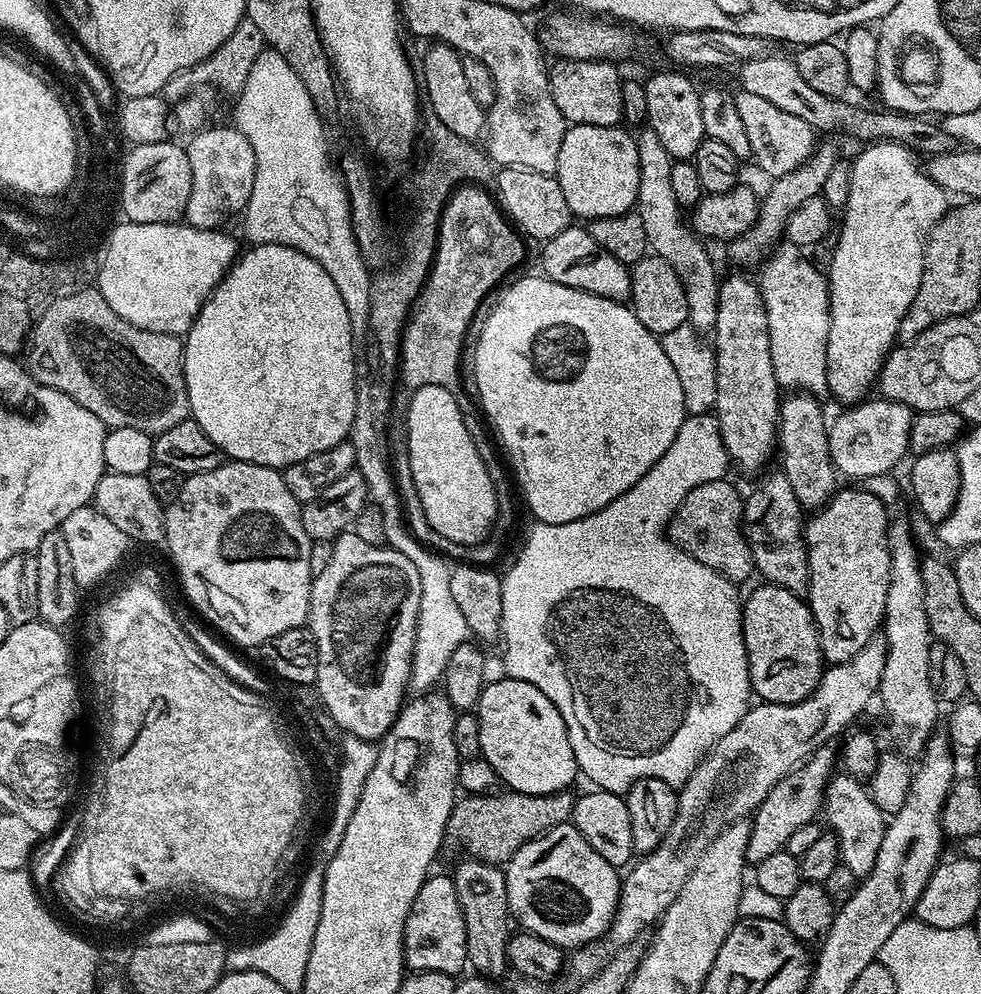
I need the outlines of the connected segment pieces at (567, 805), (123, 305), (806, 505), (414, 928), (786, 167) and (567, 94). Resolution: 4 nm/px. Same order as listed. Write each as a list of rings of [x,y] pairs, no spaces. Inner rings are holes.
[[[511,790],[493,791],[482,796],[465,795],[457,799],[448,819],[447,839],[457,840],[474,860],[497,866],[507,865],[508,859],[526,842],[559,824],[572,819],[574,796],[571,791],[549,796],[531,796]]]
[[[177,222],[174,224],[123,223],[124,224],[118,226],[116,224],[106,236],[106,247],[103,249],[99,266],[99,286],[102,298],[106,298],[106,302],[110,302],[110,310],[114,310],[114,314],[118,314],[118,318],[122,318],[126,322],[130,322],[142,330],[150,330],[151,332],[161,332],[162,334],[183,337],[192,328],[193,322],[196,321],[196,315],[200,313],[202,306],[210,298],[212,291],[218,287],[220,280],[228,273],[229,268],[236,263],[238,251],[236,252],[235,238],[227,236],[227,231],[214,228],[192,228],[187,222]]]
[[[788,394],[780,402],[780,423],[778,425],[779,467],[786,474],[786,482],[794,489],[800,507],[805,510],[823,508],[831,496],[838,491],[838,473],[830,458],[828,441],[829,421],[824,421],[821,401],[804,394]]]
[[[429,875],[418,898],[414,898],[411,914],[404,927],[404,962],[412,972],[444,972],[455,977],[466,968],[466,922],[458,906],[458,894],[451,875]]]
[[[743,90],[735,93],[738,114],[746,125],[746,134],[750,137],[752,147],[752,160],[768,178],[775,178],[782,174],[790,174],[790,170],[798,170],[812,155],[814,151],[813,128],[800,118],[786,114],[773,103],[755,94]]]
[[[557,59],[549,67],[548,81],[554,103],[562,110],[569,125],[617,127],[623,121],[622,75],[615,63],[607,60],[562,60]]]

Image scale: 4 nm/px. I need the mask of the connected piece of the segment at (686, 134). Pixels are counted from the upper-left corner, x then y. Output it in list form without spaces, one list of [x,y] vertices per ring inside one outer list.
[[[672,71],[676,72],[656,72],[644,84],[648,111],[646,124],[651,132],[658,134],[662,146],[666,146],[673,161],[691,161],[695,157],[698,146],[706,139],[702,126],[700,92],[683,76],[685,75],[683,71]]]

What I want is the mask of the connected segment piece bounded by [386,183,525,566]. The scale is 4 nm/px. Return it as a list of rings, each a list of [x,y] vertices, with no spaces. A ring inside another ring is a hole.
[[[465,183],[463,186],[457,187],[456,193],[453,194],[452,197],[448,196],[446,203],[443,205],[443,208],[440,212],[440,221],[439,221],[439,232],[437,234],[437,244],[436,244],[436,255],[433,258],[432,268],[429,270],[428,280],[425,281],[423,288],[420,291],[420,295],[417,297],[415,303],[412,305],[412,310],[408,316],[407,324],[404,327],[404,333],[400,342],[400,359],[399,359],[399,367],[398,367],[398,376],[400,374],[400,389],[396,392],[396,401],[392,404],[392,425],[387,425],[386,428],[386,443],[388,445],[388,451],[390,453],[390,467],[392,470],[392,475],[396,481],[396,493],[400,496],[400,503],[404,509],[404,519],[406,521],[406,527],[409,532],[412,533],[413,536],[416,537],[417,540],[420,541],[421,544],[424,545],[425,548],[432,550],[440,550],[440,547],[444,547],[442,549],[443,555],[447,557],[449,561],[459,562],[461,564],[475,564],[477,566],[492,566],[495,565],[495,560],[499,558],[500,551],[504,548],[504,539],[508,536],[508,531],[512,528],[512,523],[516,520],[516,504],[512,501],[512,488],[514,492],[514,484],[510,479],[509,473],[506,471],[504,473],[504,468],[500,465],[500,460],[496,457],[496,452],[498,453],[498,448],[495,443],[492,444],[488,441],[488,436],[484,433],[484,428],[486,429],[485,421],[482,419],[481,409],[478,407],[477,401],[473,399],[471,395],[467,396],[466,393],[462,392],[460,389],[460,351],[464,348],[464,335],[468,332],[468,327],[472,324],[472,319],[476,316],[476,311],[480,308],[480,303],[484,300],[484,295],[487,294],[488,291],[491,290],[492,287],[495,286],[496,283],[499,282],[500,279],[503,278],[504,275],[507,274],[511,268],[516,268],[520,263],[524,260],[524,244],[525,241],[522,239],[521,233],[517,231],[515,227],[506,219],[499,203],[494,199],[493,193],[489,191],[487,187],[477,186],[473,183]],[[431,384],[441,384],[443,388],[446,390],[450,390],[450,394],[454,394],[456,396],[456,401],[458,402],[458,410],[462,410],[462,414],[464,415],[464,421],[466,422],[466,426],[470,430],[470,438],[474,442],[474,446],[477,450],[480,451],[480,457],[482,458],[482,462],[486,466],[486,470],[490,474],[490,482],[494,482],[494,490],[496,491],[496,522],[495,525],[488,537],[487,540],[482,544],[455,544],[454,542],[450,542],[449,540],[445,540],[442,534],[438,534],[431,528],[430,525],[426,522],[426,518],[424,517],[424,511],[422,510],[422,502],[418,502],[418,490],[414,490],[414,478],[410,474],[410,454],[408,453],[408,407],[410,406],[410,398],[418,391],[422,390],[422,386],[430,386]]]

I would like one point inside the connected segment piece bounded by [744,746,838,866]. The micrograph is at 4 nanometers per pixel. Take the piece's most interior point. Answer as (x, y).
(798, 800)

